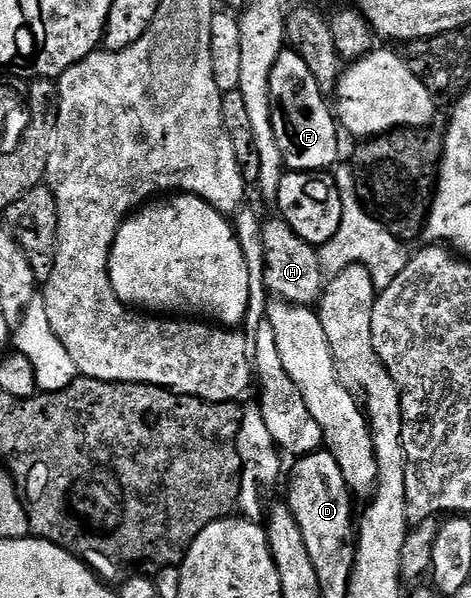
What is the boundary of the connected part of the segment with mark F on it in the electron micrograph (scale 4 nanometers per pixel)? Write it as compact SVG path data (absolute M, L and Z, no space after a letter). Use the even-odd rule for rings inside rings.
M281 53L270 75L272 96L272 122L278 147L289 170L331 170L340 153L340 141L336 138L338 121L326 102L326 95L318 87L318 79L310 75L310 67L297 53Z

